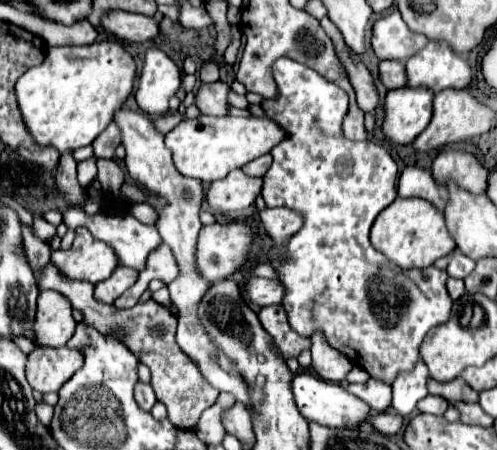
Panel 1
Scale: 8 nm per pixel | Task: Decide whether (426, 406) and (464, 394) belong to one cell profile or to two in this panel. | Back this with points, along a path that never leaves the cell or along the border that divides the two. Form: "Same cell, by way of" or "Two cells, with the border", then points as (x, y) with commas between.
Two cells, with the border (428, 394), (443, 397), (443, 399), (446, 399), (450, 403), (450, 406)

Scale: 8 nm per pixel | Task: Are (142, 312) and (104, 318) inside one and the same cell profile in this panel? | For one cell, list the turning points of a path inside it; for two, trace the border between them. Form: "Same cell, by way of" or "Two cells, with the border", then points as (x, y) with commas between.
Same cell, by way of (123, 318)

